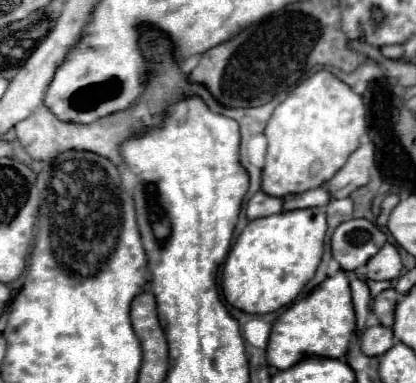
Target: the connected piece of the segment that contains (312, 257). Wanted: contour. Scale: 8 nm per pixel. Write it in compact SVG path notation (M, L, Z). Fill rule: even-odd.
M318 207L252 219L236 239L224 263L222 291L226 301L236 309L256 315L290 305L320 265L326 229L326 213Z

